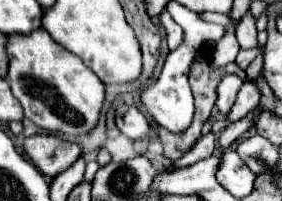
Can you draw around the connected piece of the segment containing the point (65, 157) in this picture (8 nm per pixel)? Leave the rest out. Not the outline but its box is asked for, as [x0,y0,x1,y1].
[25,136,81,178]

